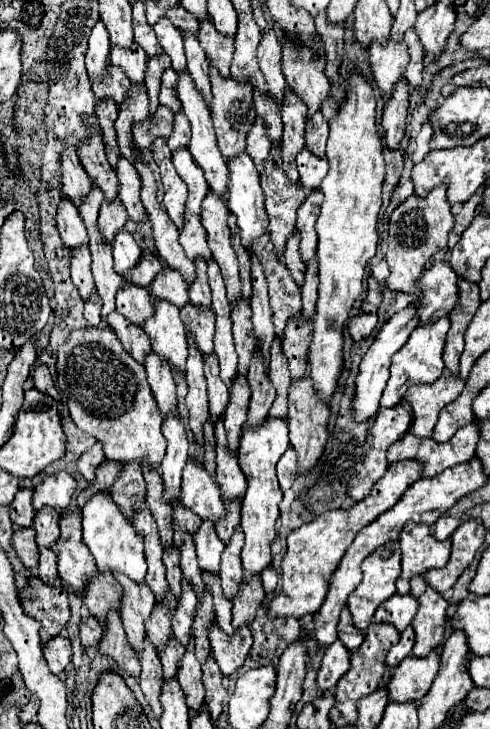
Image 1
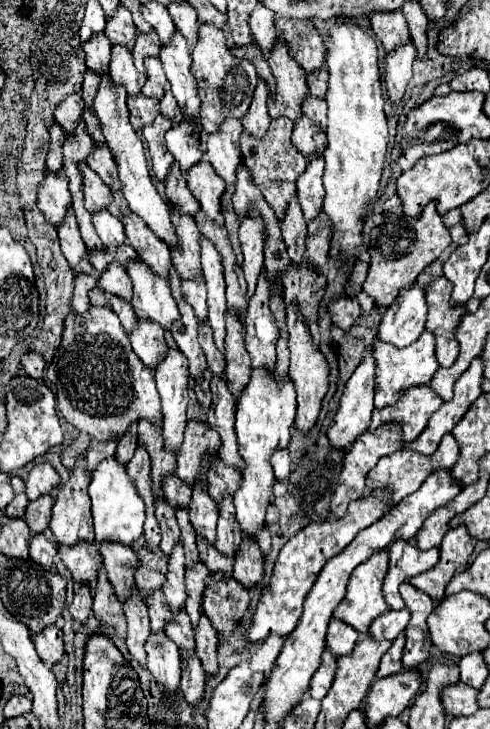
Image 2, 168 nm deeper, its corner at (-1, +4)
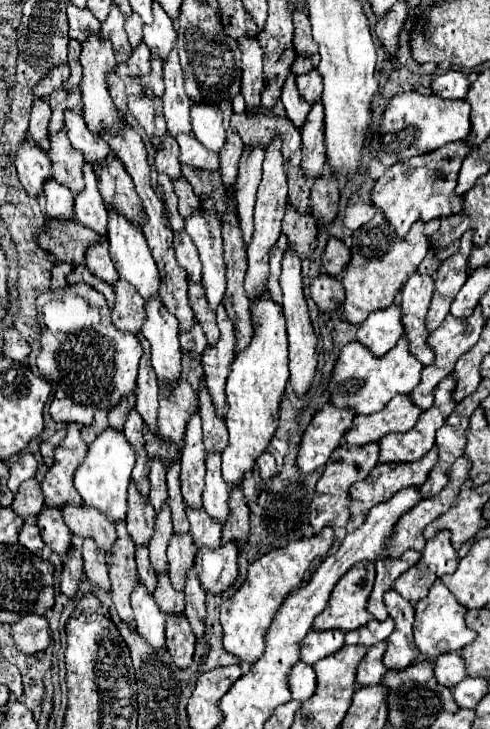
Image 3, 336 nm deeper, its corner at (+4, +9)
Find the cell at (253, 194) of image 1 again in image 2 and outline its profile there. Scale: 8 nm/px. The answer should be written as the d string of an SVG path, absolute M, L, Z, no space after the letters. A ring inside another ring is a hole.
M228 117L224 125L206 139L206 159L212 163L216 173L226 181L236 181L236 167L242 163L238 137L242 133L242 121Z

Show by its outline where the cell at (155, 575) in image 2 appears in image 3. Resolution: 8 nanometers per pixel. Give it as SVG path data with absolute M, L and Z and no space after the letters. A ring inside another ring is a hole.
M131 482L131 488L129 488L129 512L127 512L127 532L133 536L133 542L135 546L149 546L151 542L151 536L155 534L155 508L139 498L137 494L137 488L135 484Z

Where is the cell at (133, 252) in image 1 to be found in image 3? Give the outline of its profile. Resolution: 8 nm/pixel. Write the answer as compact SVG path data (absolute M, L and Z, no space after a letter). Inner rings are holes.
M85 164L85 190L75 196L75 216L79 222L99 234L107 232L107 208L97 190L97 174Z

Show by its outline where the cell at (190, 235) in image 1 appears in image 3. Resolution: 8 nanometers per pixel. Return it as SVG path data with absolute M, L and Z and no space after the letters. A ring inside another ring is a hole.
M165 136L163 148L157 150L155 166L157 166L157 172L167 174L171 180L183 178L183 174L181 174L181 164L179 164L179 146L177 146L177 140L175 140L175 138Z

